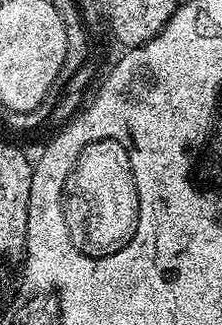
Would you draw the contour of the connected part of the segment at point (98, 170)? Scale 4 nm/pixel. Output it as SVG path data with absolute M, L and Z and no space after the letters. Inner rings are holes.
M92 145L82 147L80 160L76 163L75 171L66 179L62 195L65 206L88 205L88 217L92 220L85 237L73 236L74 247L79 248L80 255L106 259L110 255L126 253L128 237L134 233L134 223L138 223L142 214L136 211L134 183L138 178L130 155L123 151L103 153L100 149L103 148Z

